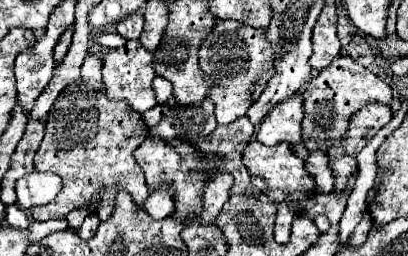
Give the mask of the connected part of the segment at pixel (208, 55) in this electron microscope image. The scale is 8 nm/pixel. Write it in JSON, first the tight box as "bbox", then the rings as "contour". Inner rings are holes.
{"bbox":[199,21,275,125],"contour":[[[217,21],[213,31],[201,43],[199,67],[213,83],[207,97],[215,103],[217,123],[227,125],[247,113],[267,87],[267,81],[275,75],[273,47],[265,39],[263,29],[247,27],[237,21]]]}

